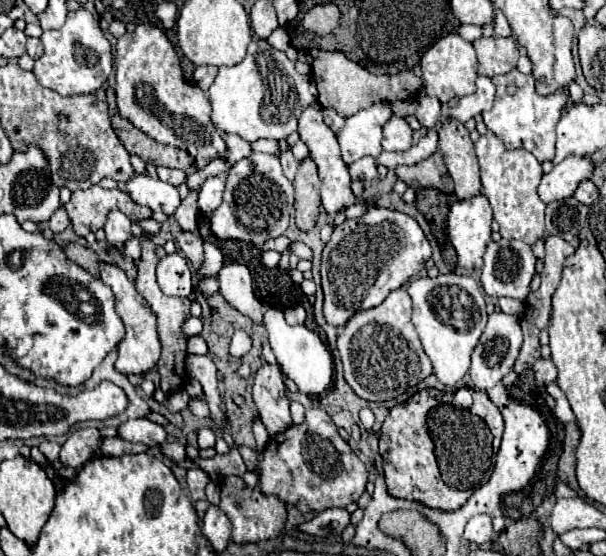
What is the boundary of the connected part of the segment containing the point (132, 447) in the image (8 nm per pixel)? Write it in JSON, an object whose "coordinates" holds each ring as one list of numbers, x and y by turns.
{"coordinates":[[121,437,103,439,103,443,101,443,101,453,103,455,113,455,113,457,119,457,119,455,125,455,125,453,141,453,141,451,147,451,147,447,141,445,141,443,123,441]]}

